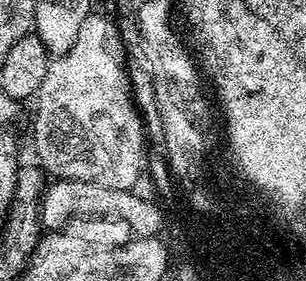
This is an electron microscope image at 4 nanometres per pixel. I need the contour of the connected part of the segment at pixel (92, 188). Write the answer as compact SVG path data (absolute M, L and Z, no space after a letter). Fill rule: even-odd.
M73 179L49 182L40 201L40 218L47 221L47 230L53 232L66 228L81 217L120 219L128 223L134 231L132 233L141 238L155 238L164 227L164 213L154 201L140 198L131 191L110 189L108 186Z

